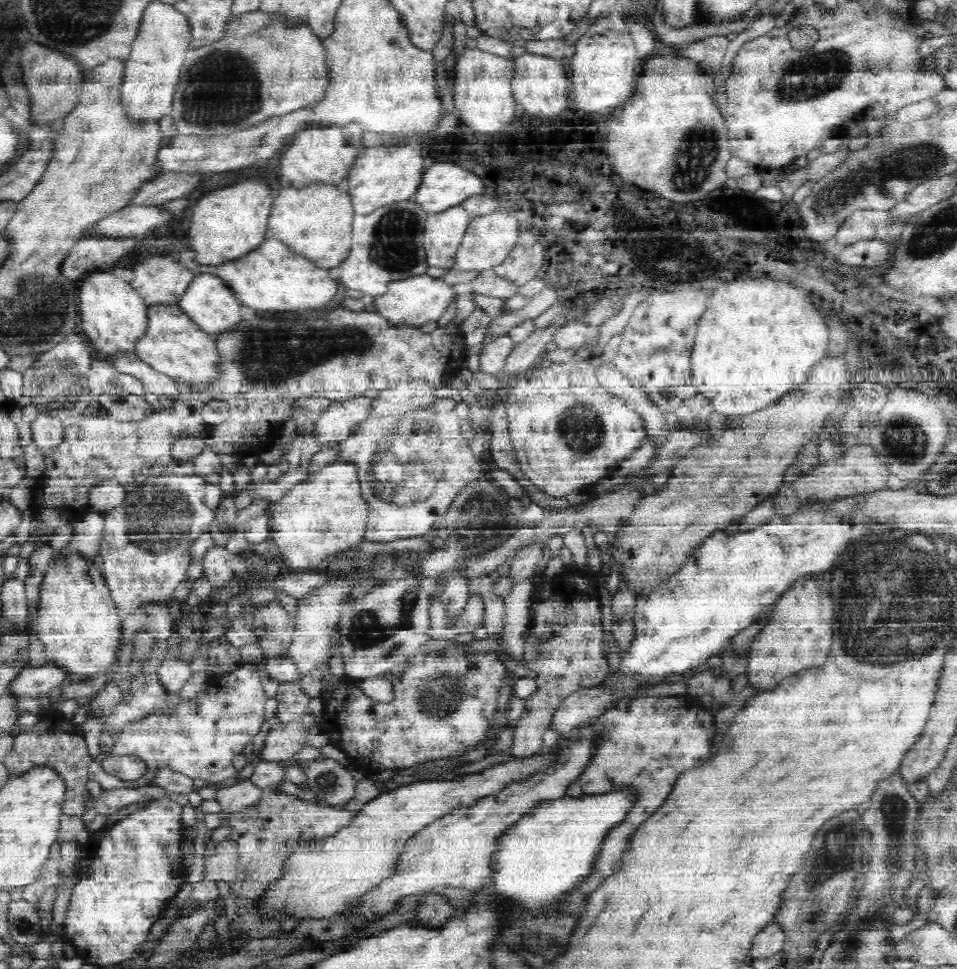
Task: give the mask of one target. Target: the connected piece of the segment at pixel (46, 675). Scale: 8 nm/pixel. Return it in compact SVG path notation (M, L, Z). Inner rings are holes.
M26 664L10 680L8 691L15 699L20 696L34 698L46 696L52 689L58 689L63 682L67 681L66 677L67 674L54 664L39 667L30 667Z

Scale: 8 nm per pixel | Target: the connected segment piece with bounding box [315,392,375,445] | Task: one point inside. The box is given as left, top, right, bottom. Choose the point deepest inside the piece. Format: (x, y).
(341, 420)

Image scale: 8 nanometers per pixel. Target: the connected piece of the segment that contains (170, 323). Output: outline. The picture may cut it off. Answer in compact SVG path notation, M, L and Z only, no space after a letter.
M154 305L147 314L148 330L137 342L137 356L156 370L175 378L182 384L208 388L222 376L222 358L216 348L216 338L206 334L179 305Z

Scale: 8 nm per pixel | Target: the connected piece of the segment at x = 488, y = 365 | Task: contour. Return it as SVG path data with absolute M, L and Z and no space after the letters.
M509 333L498 336L481 351L479 367L482 372L498 376L503 374L509 356L513 353L516 342Z

